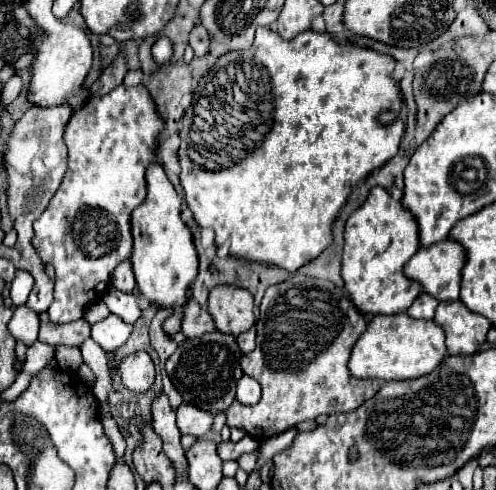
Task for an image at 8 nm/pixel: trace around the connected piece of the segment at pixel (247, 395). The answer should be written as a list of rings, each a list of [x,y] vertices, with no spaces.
[[[244,375],[240,381],[238,381],[238,391],[236,391],[236,399],[242,403],[242,405],[256,405],[260,401],[260,385],[256,379]]]

